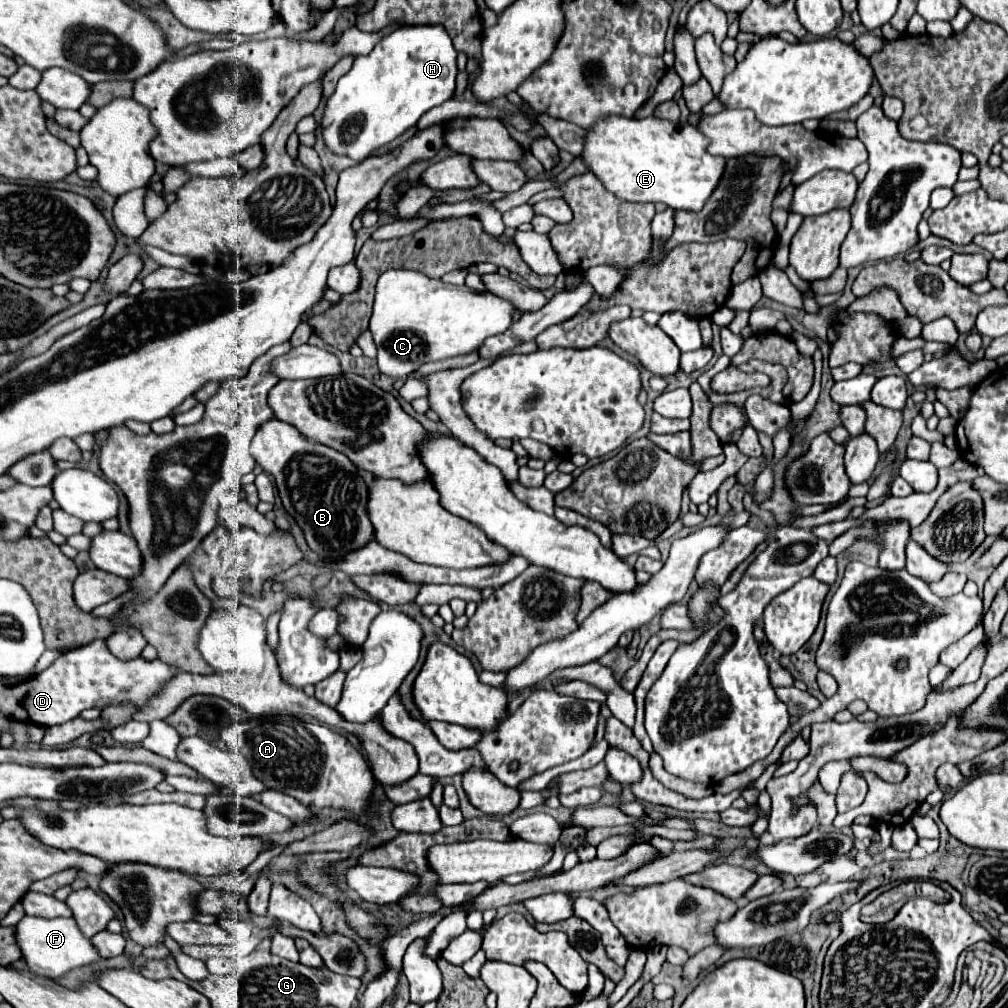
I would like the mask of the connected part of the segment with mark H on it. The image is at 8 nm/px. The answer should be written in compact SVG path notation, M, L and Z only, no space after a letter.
M403 25L401 29L385 37L381 43L377 43L369 55L355 57L351 71L339 79L335 93L325 101L325 115L321 121L325 145L333 153L347 155L353 161L361 163L365 157L371 155L371 151L391 143L407 129L415 127L423 113L451 99L455 93L455 77L457 77L457 51L445 27Z

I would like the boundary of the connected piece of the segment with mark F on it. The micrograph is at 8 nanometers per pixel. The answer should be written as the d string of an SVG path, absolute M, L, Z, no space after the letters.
M25 915L17 925L15 925L15 939L21 949L23 959L27 961L29 971L35 975L43 975L49 979L59 979L71 969L89 965L97 961L97 949L93 949L91 939L87 939L79 929L77 923L69 919L45 919L45 917L31 917Z

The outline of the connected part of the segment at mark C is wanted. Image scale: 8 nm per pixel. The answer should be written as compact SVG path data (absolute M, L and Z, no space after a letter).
M389 269L379 277L375 307L369 323L369 331L373 333L373 341L377 347L379 371L399 379L417 371L423 363L471 353L479 349L487 337L505 333L511 327L513 311L517 309L509 301L503 301L493 293L477 293L471 291L467 285L447 285L441 279L431 279L411 269Z

